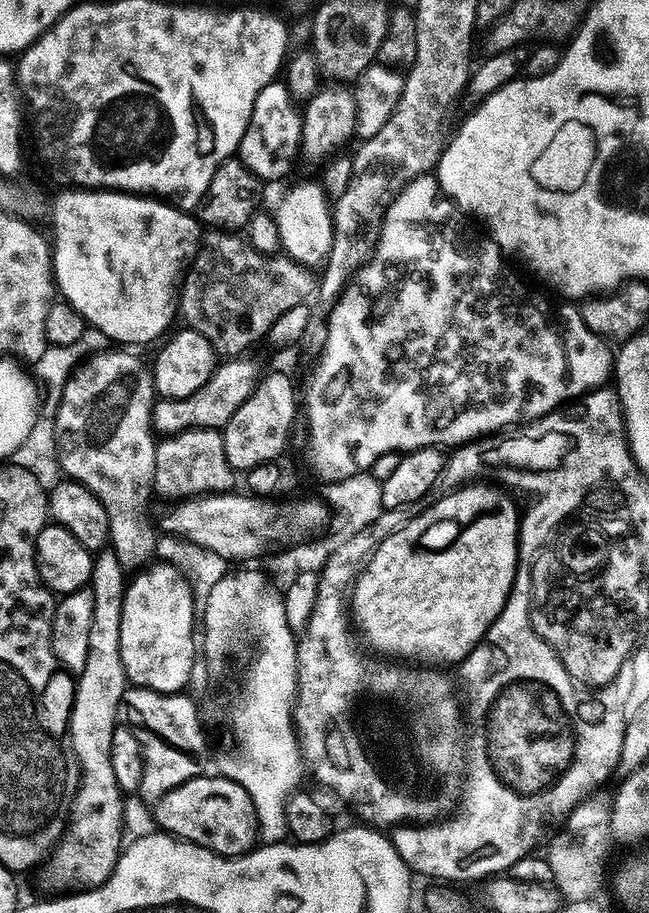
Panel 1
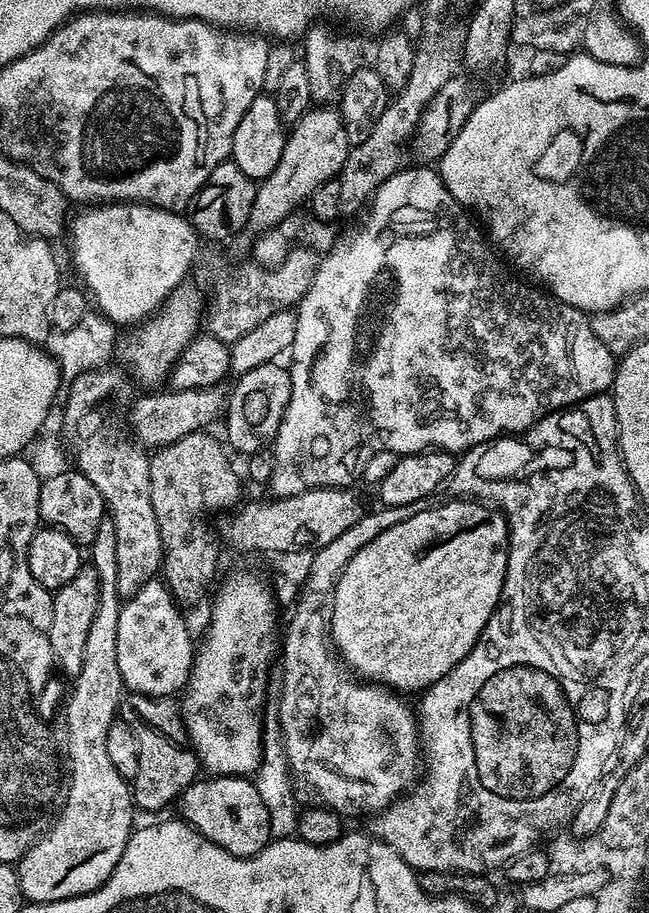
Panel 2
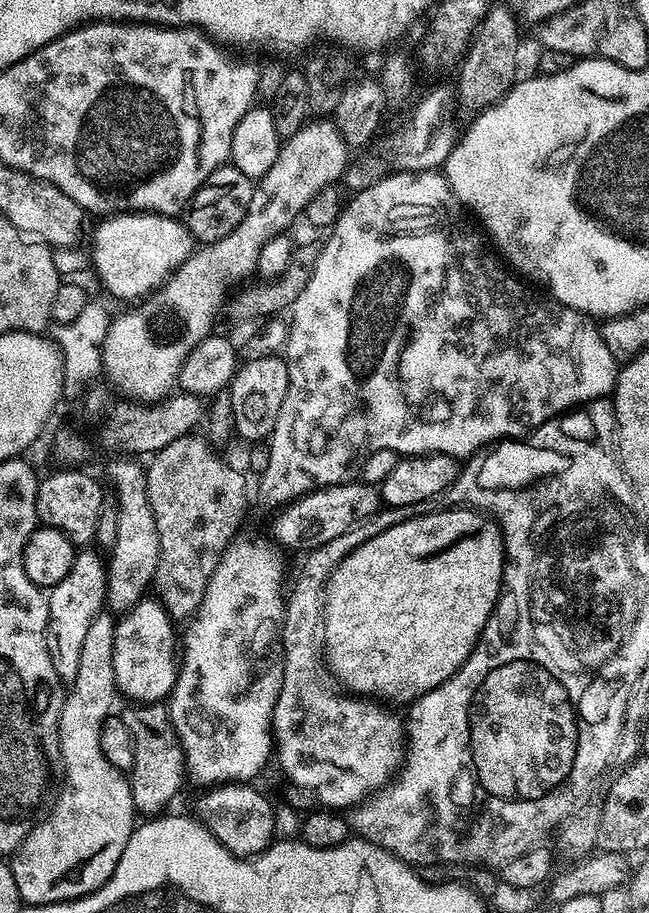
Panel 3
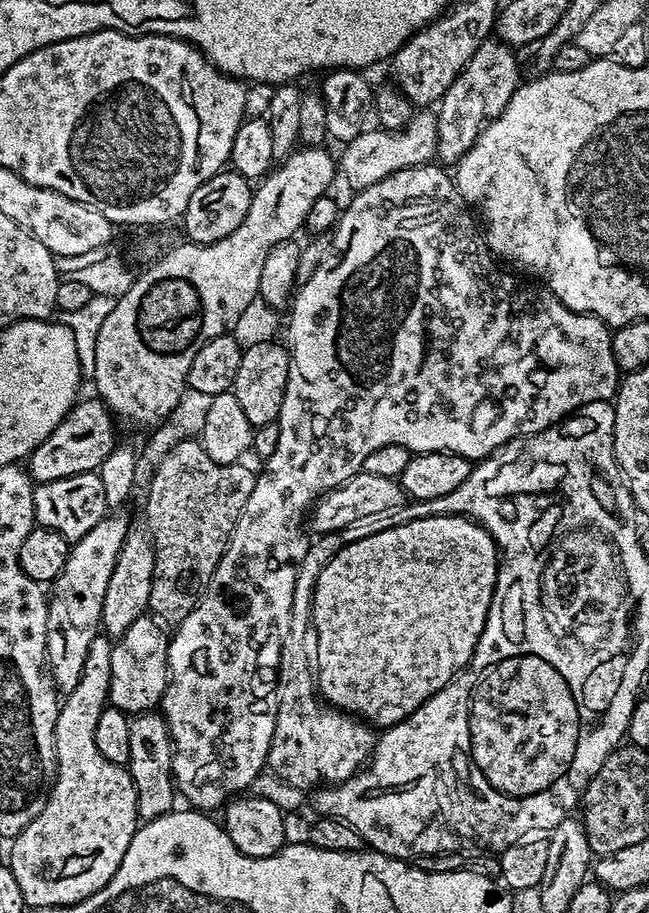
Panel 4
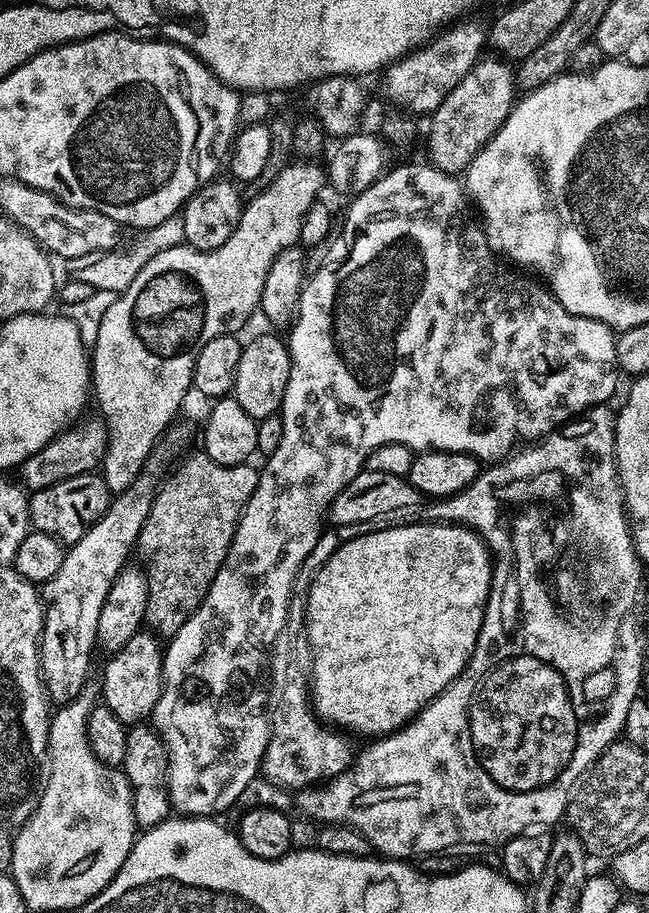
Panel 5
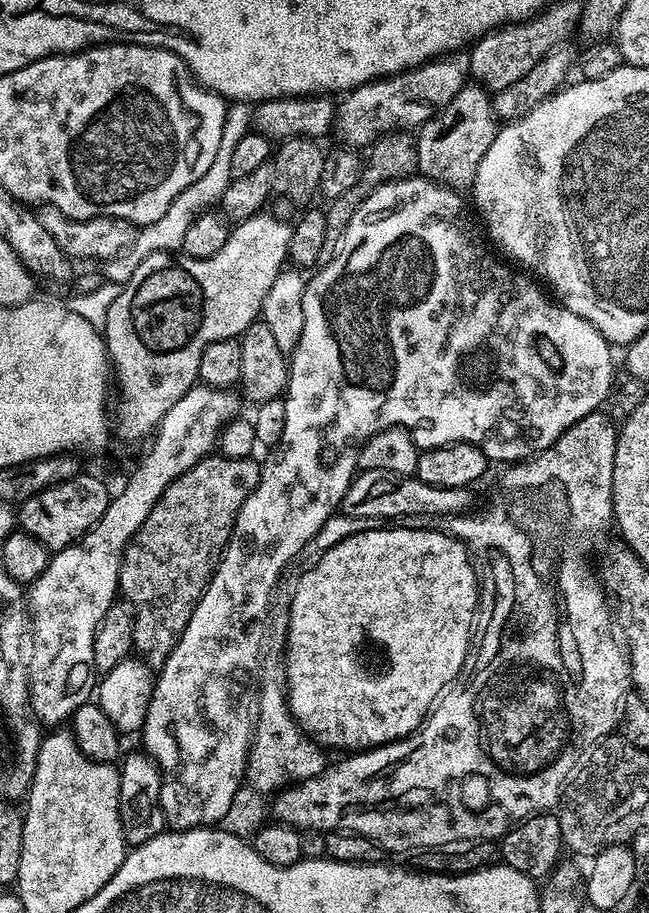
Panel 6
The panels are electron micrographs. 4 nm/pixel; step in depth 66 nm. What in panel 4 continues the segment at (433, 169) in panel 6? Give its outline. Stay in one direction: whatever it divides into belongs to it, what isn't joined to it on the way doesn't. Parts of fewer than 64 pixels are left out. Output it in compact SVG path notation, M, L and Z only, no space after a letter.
M498 39L481 40L478 50L474 50L474 58L466 62L462 74L458 74L450 90L446 90L439 100L435 109L438 126L436 156L441 165L452 166L460 161L476 145L476 139L484 133L484 129L499 118L502 110L506 110L510 98L522 83L516 56L513 49Z

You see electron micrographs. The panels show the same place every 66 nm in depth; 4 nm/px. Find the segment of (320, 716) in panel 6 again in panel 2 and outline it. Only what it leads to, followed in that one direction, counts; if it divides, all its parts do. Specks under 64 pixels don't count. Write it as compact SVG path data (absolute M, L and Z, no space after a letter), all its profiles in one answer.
M452 498L447 502L449 504L440 504L437 508L436 505L429 506L426 510L406 518L406 522L390 526L390 530L378 534L374 542L366 542L366 546L362 546L362 550L358 550L354 558L346 562L346 566L336 578L330 593L330 644L338 653L339 659L361 681L379 682L383 687L393 689L400 694L427 690L431 684L438 682L460 666L462 658L466 658L466 654L472 652L472 647L479 642L484 628L500 606L504 575L508 569L508 522L504 513L487 503L477 502L471 498Z

